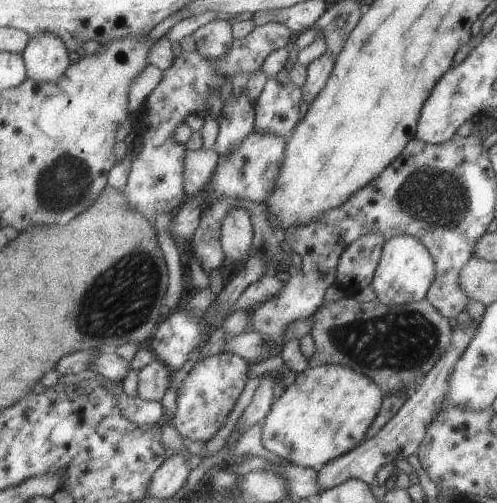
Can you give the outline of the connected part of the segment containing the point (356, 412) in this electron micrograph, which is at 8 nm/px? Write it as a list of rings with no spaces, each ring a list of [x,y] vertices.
[[[321,364],[307,367],[296,375],[291,385],[284,387],[277,401],[271,404],[262,423],[262,446],[289,461],[289,464],[318,469],[359,445],[381,407],[383,396],[372,379],[346,365]]]

